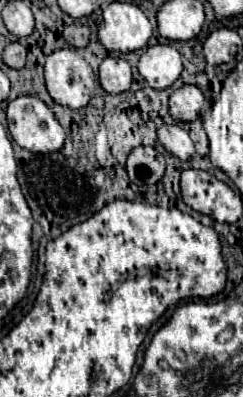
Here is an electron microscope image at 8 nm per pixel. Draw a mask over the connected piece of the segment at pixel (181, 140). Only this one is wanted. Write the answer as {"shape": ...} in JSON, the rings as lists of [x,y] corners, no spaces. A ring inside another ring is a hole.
{"shape":[[[163,124],[157,130],[157,138],[165,146],[165,150],[169,154],[177,156],[179,160],[189,160],[193,156],[193,152],[195,152],[189,134],[181,126],[177,126],[177,124],[171,124],[171,126]]]}

